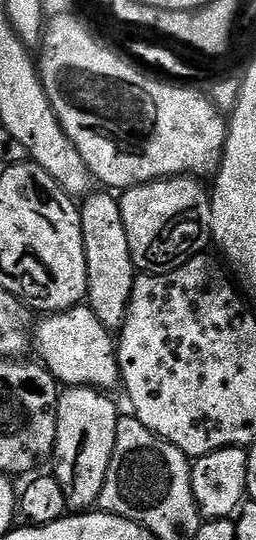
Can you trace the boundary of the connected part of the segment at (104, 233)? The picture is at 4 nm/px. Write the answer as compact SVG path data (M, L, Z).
M91 192L80 205L82 238L86 256L86 297L96 319L100 319L100 323L104 323L107 329L118 331L122 328L122 321L126 318L128 311L128 303L132 299L136 270L132 251L128 247L128 235L124 231L119 198L113 192L101 192Z

